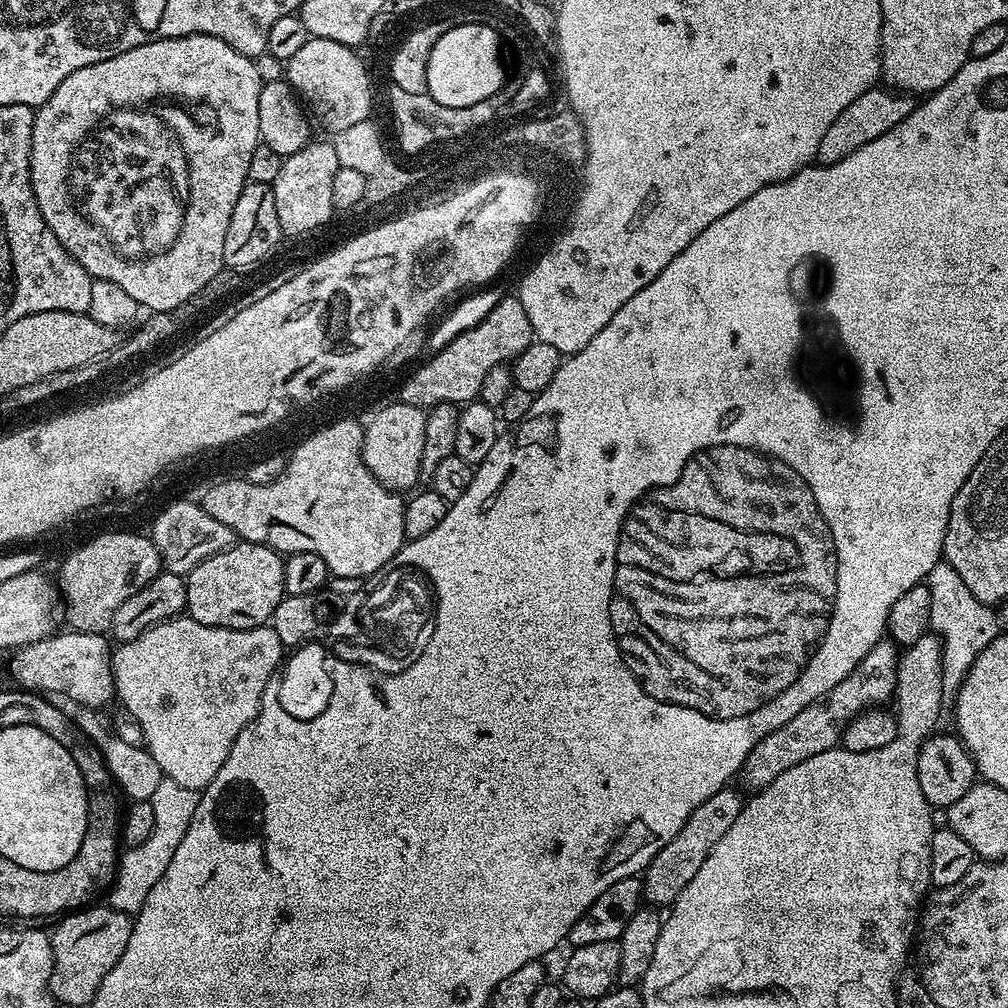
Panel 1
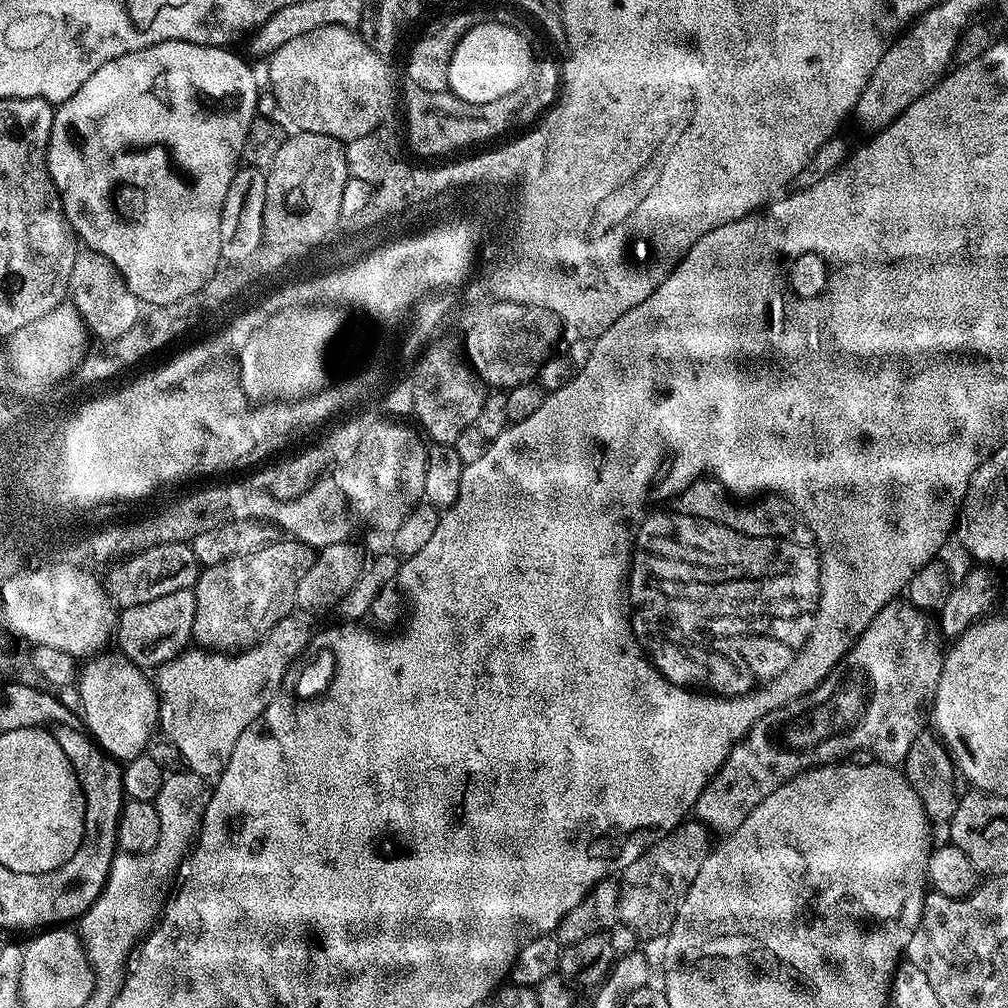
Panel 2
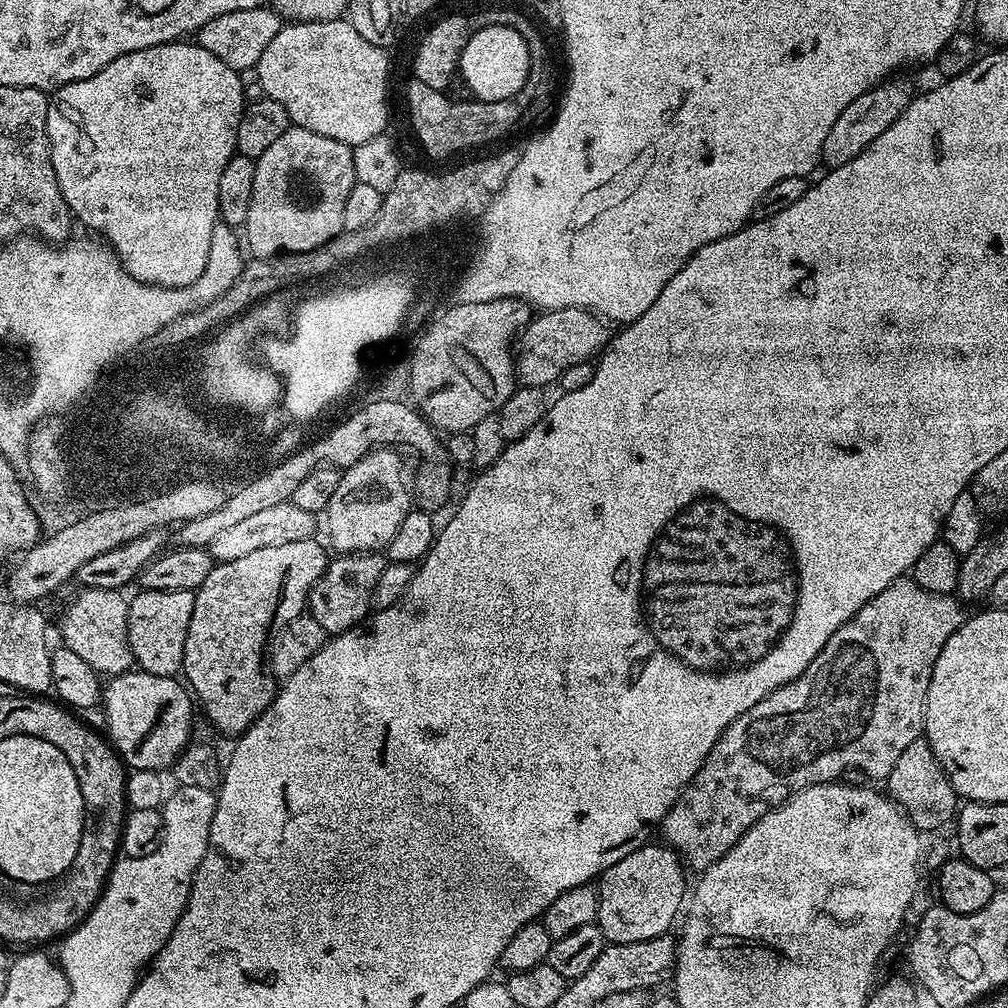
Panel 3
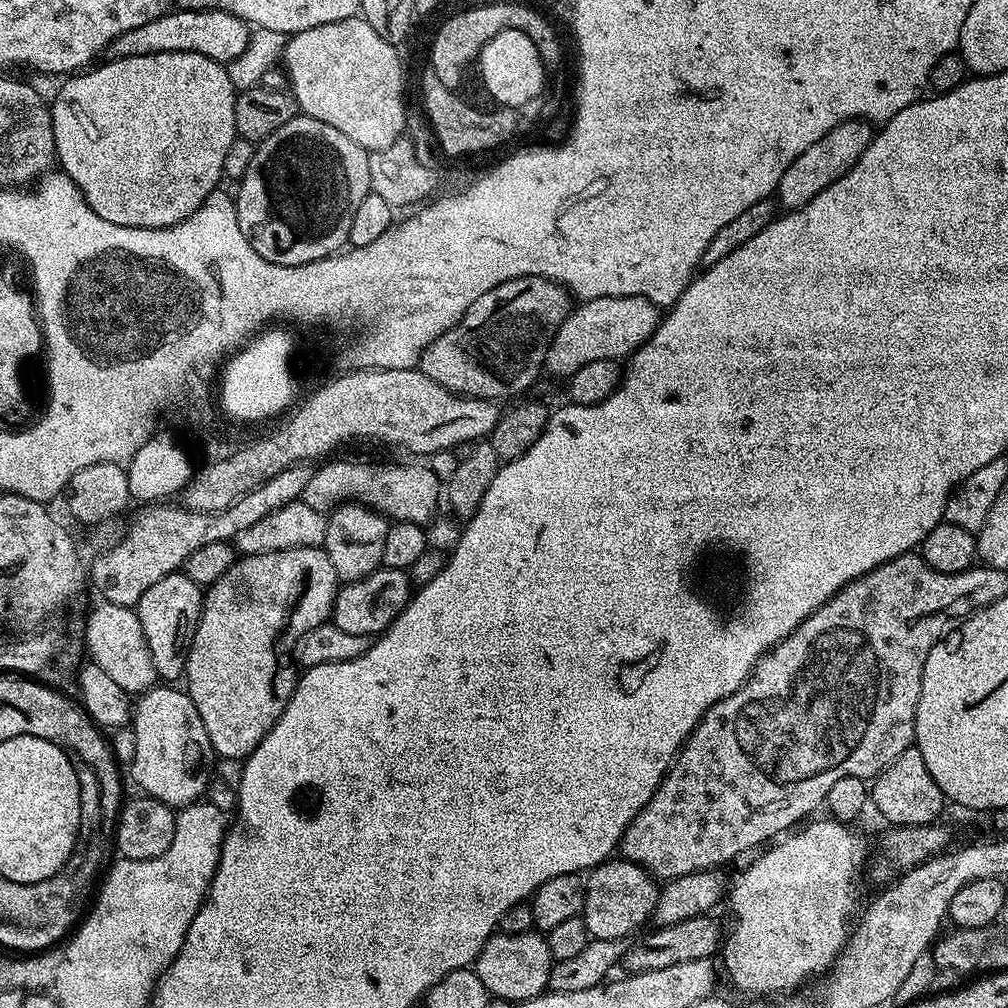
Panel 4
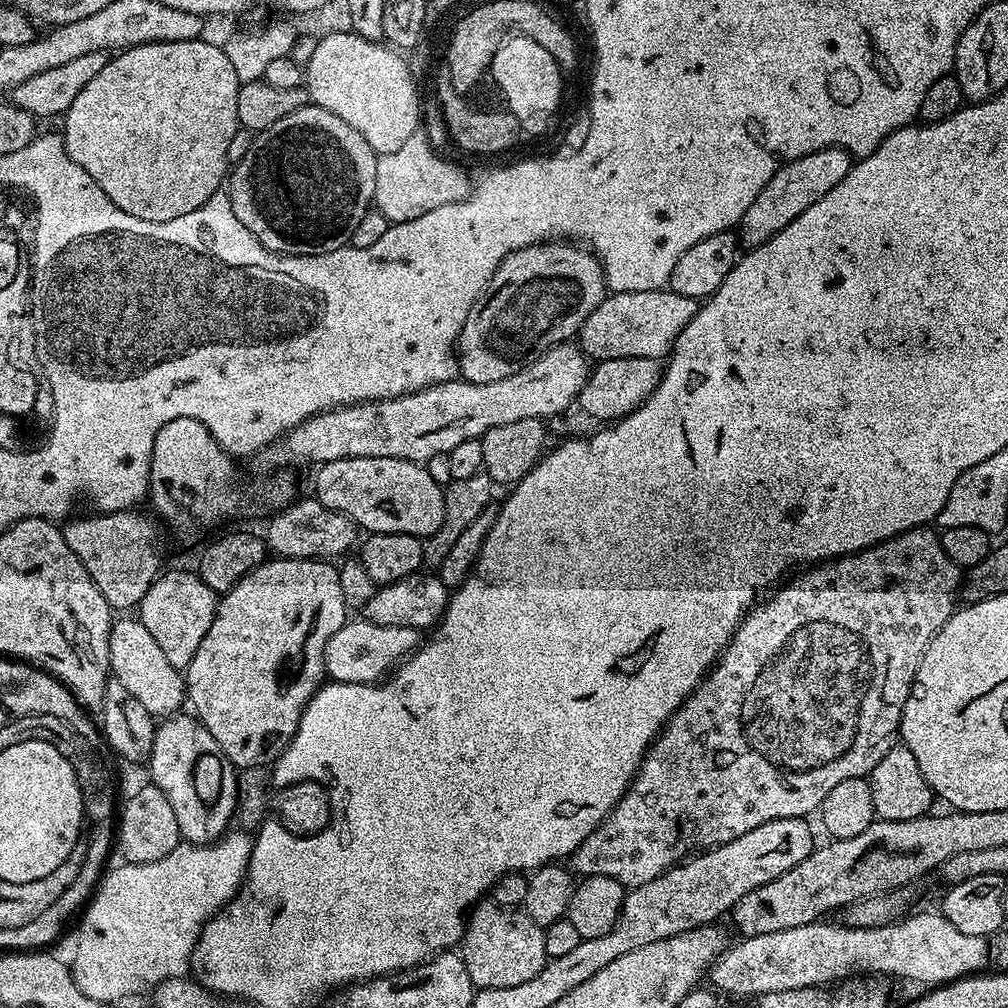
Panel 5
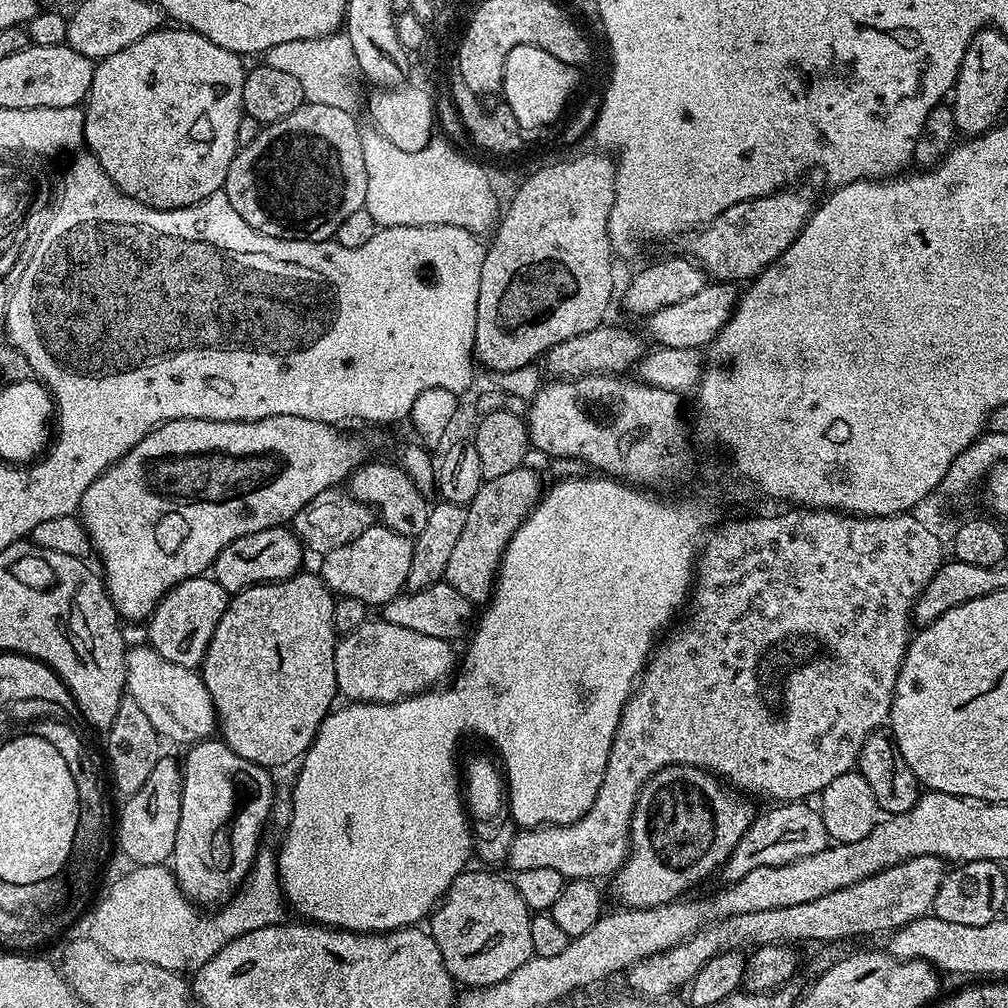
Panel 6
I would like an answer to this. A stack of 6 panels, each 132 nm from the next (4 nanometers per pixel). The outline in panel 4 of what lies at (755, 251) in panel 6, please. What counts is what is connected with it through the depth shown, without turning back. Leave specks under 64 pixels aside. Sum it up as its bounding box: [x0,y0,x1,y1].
[774,119,873,210]

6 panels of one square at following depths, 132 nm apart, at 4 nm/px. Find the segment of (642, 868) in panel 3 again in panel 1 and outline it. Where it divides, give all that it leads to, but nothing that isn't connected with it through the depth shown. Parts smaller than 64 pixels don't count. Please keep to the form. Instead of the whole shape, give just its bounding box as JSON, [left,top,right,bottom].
[642,786,745,905]

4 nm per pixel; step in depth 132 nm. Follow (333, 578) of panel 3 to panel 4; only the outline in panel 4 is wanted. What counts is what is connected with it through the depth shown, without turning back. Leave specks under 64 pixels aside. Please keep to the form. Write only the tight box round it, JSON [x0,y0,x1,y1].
[330,567,410,637]

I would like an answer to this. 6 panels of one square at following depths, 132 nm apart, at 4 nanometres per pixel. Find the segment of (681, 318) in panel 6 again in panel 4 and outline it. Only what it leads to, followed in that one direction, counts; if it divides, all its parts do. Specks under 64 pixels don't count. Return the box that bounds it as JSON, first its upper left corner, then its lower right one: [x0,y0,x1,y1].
[544,296,661,378]

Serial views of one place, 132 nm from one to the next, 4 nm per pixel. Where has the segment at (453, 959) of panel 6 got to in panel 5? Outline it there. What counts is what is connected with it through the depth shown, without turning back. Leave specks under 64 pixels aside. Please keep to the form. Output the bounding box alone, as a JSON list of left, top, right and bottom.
[458,902,548,988]

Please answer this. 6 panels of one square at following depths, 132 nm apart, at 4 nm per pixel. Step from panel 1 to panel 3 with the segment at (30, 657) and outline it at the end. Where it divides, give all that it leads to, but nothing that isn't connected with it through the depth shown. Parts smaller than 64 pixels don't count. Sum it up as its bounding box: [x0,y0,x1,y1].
[102,670,194,769]

